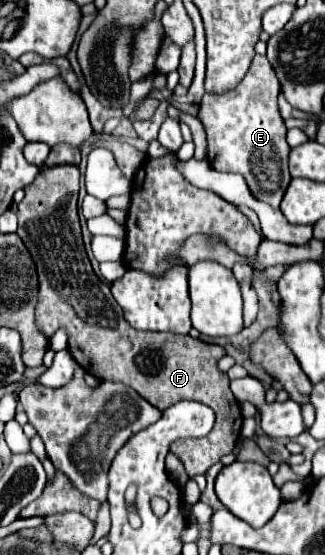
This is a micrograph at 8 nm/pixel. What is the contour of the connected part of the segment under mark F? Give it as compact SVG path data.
M76 165L42 169L32 185L24 187L26 197L18 205L18 235L34 259L40 279L40 301L36 307L38 327L46 337L52 337L58 327L64 327L68 333L68 351L86 373L102 381L120 381L158 409L166 409L166 405L182 399L192 399L214 409L216 423L208 437L176 443L170 449L182 459L190 477L202 475L222 455L232 453L242 427L240 405L230 391L228 375L218 369L218 361L226 351L220 345L210 345L190 335L178 337L174 333L138 331L124 321L110 287L96 277L84 251L76 211L78 175Z

